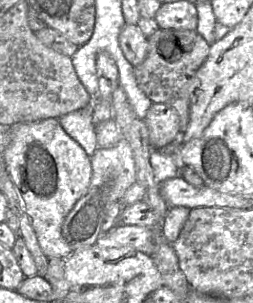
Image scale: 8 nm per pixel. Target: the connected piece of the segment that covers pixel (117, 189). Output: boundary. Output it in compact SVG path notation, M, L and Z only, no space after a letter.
M125 138L111 148L97 148L91 157L92 177L87 193L80 198L62 224L62 235L72 250L96 244L109 207L120 202L127 189L137 182L133 151Z

